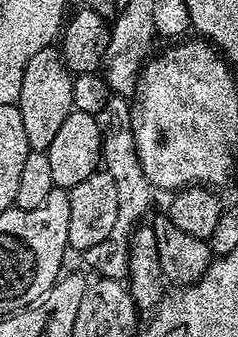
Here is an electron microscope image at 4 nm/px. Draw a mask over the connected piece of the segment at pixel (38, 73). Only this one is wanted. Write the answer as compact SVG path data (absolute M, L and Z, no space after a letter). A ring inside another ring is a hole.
M58 47L42 48L40 52L33 54L33 58L29 58L21 78L17 103L21 118L25 121L25 138L29 138L29 146L33 152L47 151L49 142L53 142L57 130L61 130L61 122L65 122L65 118L69 118L74 109L72 79L73 73L64 64Z

